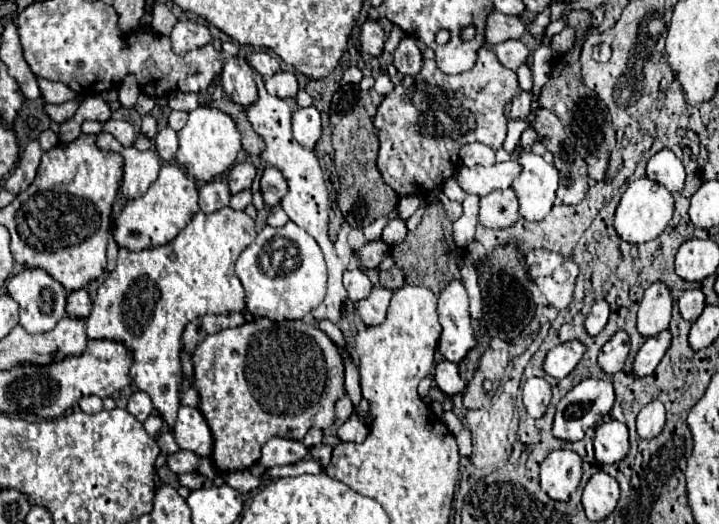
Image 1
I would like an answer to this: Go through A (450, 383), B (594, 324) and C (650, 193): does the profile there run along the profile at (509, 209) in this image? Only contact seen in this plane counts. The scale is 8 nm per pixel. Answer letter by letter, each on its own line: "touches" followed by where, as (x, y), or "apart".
A: apart
B: apart
C: apart

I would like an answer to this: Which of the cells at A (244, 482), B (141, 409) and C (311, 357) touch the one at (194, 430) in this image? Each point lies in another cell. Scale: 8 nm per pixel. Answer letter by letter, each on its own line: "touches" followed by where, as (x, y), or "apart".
A: apart
B: apart
C: touches (208, 428)

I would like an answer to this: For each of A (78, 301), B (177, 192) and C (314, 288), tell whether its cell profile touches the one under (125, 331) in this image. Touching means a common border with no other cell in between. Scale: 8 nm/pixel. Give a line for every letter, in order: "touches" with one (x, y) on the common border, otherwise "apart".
A: touches (90, 311)
B: touches (161, 244)
C: touches (236, 274)

